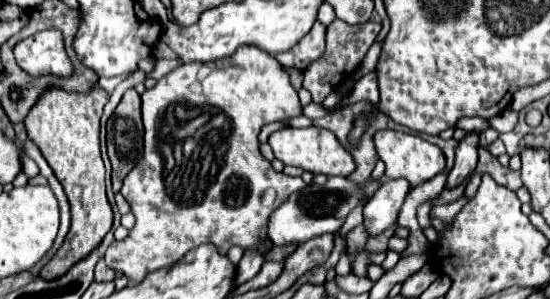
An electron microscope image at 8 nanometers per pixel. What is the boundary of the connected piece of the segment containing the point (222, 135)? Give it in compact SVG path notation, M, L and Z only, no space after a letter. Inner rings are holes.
M239 47L237 49L237 53L235 55L231 55L231 57L227 57L227 59L221 59L221 61L213 61L213 63L183 63L183 65L179 65L177 69L173 69L171 73L167 73L163 79L159 79L157 81L157 85L153 87L153 89L149 89L149 91L145 91L143 95L141 95L141 101L143 101L143 125L145 125L145 135L143 135L143 155L141 155L141 161L127 173L127 177L125 177L125 181L123 181L123 187L121 187L121 195L127 199L127 203L131 205L131 211L135 213L135 219L137 219L137 223L135 223L135 227L129 231L129 235L123 239L123 241L113 241L111 245L109 245L109 249L107 249L107 253L105 253L105 263L107 263L107 267L111 267L113 271L121 271L123 275L127 275L133 283L141 283L151 271L157 271L157 269L163 269L163 267L169 267L169 265L173 265L173 263L177 263L189 249L195 249L195 247L199 247L199 245L203 245L203 243L213 243L215 247L217 247L217 251L221 251L221 255L227 255L227 251L231 249L231 247L235 247L235 245L239 245L241 249L253 249L253 251L261 251L261 253L265 253L265 249L263 249L263 243L267 241L267 243L271 243L269 241L269 237L265 237L265 225L269 223L269 213L273 213L273 209L277 209L277 205L281 205L281 201L285 201L285 197L289 197L291 193L295 193L295 191L301 191L303 187L305 187L305 181L301 179L301 177L289 177L289 175L285 175L285 173L277 173L273 167L271 167L271 163L259 153L259 141L257 141L257 135L259 135L259 131L261 131L261 127L263 125L267 125L267 123L273 123L273 121L279 121L279 119L285 119L285 117L295 117L295 115L301 115L301 111L303 111L303 105L301 105L301 101L299 101L299 97L297 97L297 91L293 89L293 85L289 83L289 75L281 69L281 65L279 65L279 61L277 59L273 59L271 55L267 55L265 51L261 51L261 49L257 49L257 47ZM265 193L269 193L269 199L273 201L273 203L265 203L263 201L263 197L265 197Z

